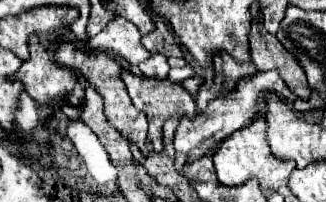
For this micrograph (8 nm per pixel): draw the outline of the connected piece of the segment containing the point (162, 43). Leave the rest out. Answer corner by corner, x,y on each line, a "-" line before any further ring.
162,19
156,23
156,29
152,33
142,37
142,45
150,53
162,53
166,57
182,57
182,51
174,39
174,33
168,29
168,25

